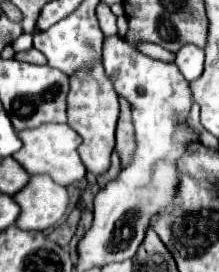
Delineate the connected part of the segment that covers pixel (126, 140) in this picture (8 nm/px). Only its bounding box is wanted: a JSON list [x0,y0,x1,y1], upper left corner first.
[116,99,132,167]

